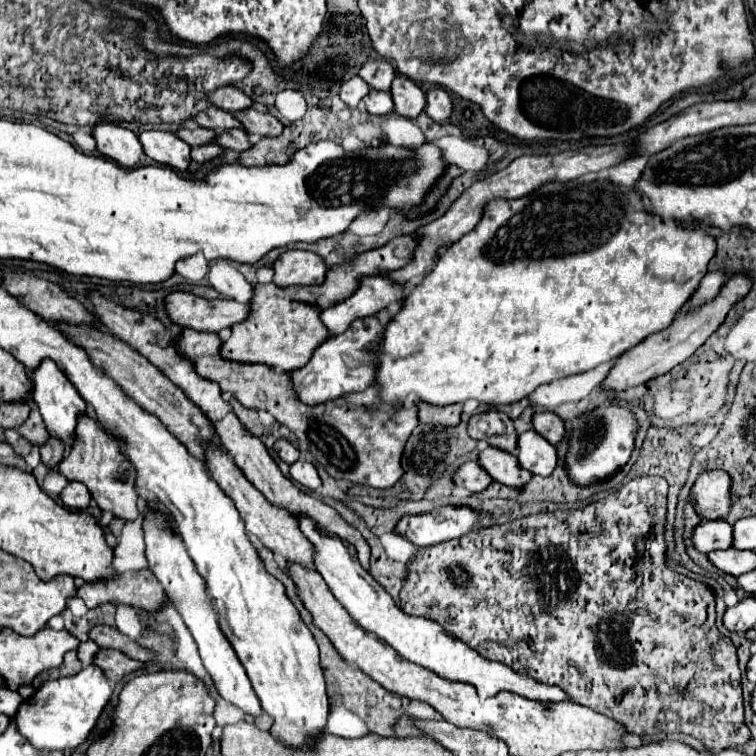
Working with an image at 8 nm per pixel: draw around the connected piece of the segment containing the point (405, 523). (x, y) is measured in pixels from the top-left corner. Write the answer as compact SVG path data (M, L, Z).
M439 507L427 515L405 515L397 533L419 547L431 547L475 531L477 521L479 513L469 507Z

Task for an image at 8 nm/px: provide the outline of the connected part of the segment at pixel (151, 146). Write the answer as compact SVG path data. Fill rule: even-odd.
M143 131L139 135L139 143L143 147L143 153L161 165L169 165L177 171L185 171L189 167L191 147L183 143L175 133Z

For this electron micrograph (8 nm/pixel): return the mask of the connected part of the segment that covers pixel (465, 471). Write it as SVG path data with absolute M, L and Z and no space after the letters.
M475 461L459 465L459 469L453 473L453 483L465 487L471 493L481 493L491 481L493 479L487 475L487 471L483 471Z

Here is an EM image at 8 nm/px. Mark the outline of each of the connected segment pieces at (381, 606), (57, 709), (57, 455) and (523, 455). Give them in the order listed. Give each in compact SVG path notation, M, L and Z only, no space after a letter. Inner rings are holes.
M297 515L301 533L311 541L313 545L313 565L329 585L335 599L345 607L345 611L365 629L375 635L379 635L383 641L387 641L399 655L409 659L411 663L417 663L421 667L427 667L435 671L443 679L471 683L479 691L479 695L489 697L497 695L499 691L513 691L517 695L523 695L527 699L537 699L541 703L555 703L565 701L567 695L559 687L549 687L543 683L537 683L535 679L515 673L503 663L487 661L477 651L449 635L439 623L425 619L425 617L413 617L403 613L391 595L359 565L357 551L351 543L339 539L337 535L331 535L327 531L321 531L307 515Z
M95 665L81 669L73 677L53 679L43 683L27 701L23 701L13 715L17 731L37 749L75 749L95 727L99 713L111 697L111 685L103 671Z
M49 439L47 445L41 447L41 463L47 465L49 469L55 469L55 467L61 463L63 453L65 453L63 441L59 441L59 439Z
M529 429L519 435L517 447L519 447L517 459L523 469L543 477L551 475L551 471L557 465L557 453L555 453L555 447L547 443L547 439L543 439L533 429Z

